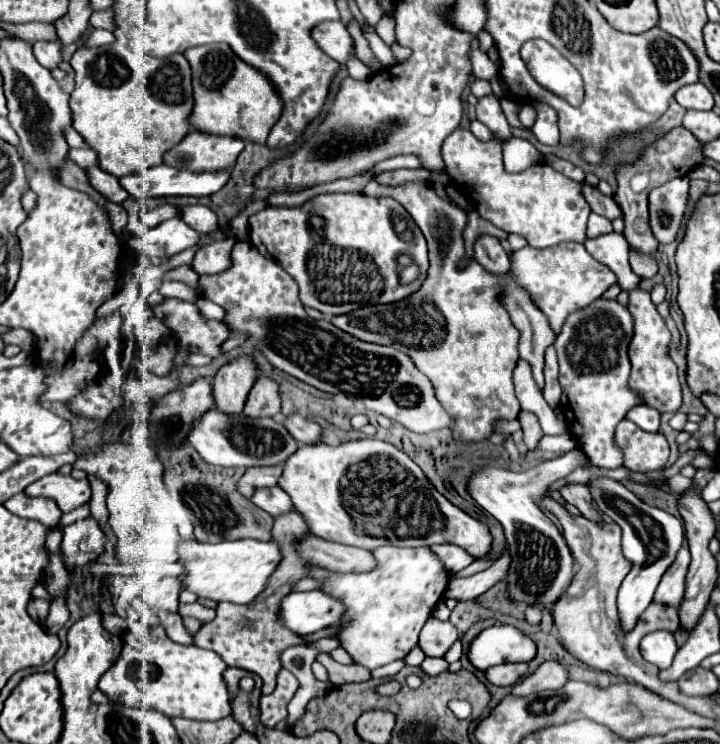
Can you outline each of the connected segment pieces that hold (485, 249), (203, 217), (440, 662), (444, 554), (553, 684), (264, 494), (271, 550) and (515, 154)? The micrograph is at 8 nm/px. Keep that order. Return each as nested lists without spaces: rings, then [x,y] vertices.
[[[490,235],[478,237],[478,241],[474,243],[474,257],[486,271],[494,275],[506,275],[510,271],[508,253],[502,249],[496,237]]]
[[[186,205],[180,209],[178,217],[200,233],[212,233],[218,229],[216,213],[204,205]]]
[[[426,657],[424,663],[422,663],[422,669],[428,671],[430,675],[438,675],[438,673],[448,669],[448,661],[446,659],[438,659],[438,657]]]
[[[434,545],[430,547],[430,551],[440,559],[440,563],[448,573],[458,573],[474,561],[468,553],[464,553],[460,547],[454,545]]]
[[[546,661],[532,675],[528,675],[520,683],[516,683],[512,687],[512,693],[526,697],[530,693],[538,693],[538,691],[544,691],[544,689],[564,687],[566,681],[570,681],[568,667],[558,663],[558,661]]]
[[[278,485],[268,487],[268,489],[258,489],[252,495],[252,503],[258,505],[260,509],[264,509],[266,513],[270,513],[272,517],[290,513],[294,509],[290,495],[286,491],[282,491]]]
[[[258,539],[220,541],[216,545],[186,541],[180,545],[178,553],[180,553],[180,565],[184,565],[188,571],[182,581],[184,589],[196,593],[198,597],[238,605],[252,603],[264,591],[268,577],[274,573],[276,565],[282,559],[276,541],[258,541]]]
[[[512,137],[504,143],[504,165],[506,165],[506,171],[512,171],[512,173],[518,173],[518,171],[524,171],[536,163],[542,161],[542,155],[538,153],[538,149],[526,141],[526,139],[518,139],[518,137]]]

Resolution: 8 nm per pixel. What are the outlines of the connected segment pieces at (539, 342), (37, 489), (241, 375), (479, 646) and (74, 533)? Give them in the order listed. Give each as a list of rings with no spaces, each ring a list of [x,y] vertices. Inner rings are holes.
[[[508,283],[506,293],[502,295],[502,303],[506,305],[514,325],[522,335],[520,357],[530,363],[538,389],[544,389],[544,353],[554,343],[556,335],[548,327],[546,315],[530,301],[530,295],[522,287]]]
[[[50,473],[26,487],[24,493],[30,497],[46,495],[58,503],[58,509],[62,513],[66,513],[90,501],[90,483],[88,479],[74,479],[72,475]]]
[[[240,355],[238,359],[220,367],[212,383],[216,409],[224,413],[240,413],[256,377],[258,367],[248,355]]]
[[[494,625],[472,641],[468,657],[476,669],[486,671],[500,663],[532,661],[536,657],[536,643],[518,627]]]
[[[82,519],[62,527],[62,561],[68,569],[80,569],[94,563],[104,553],[106,535],[94,519]]]

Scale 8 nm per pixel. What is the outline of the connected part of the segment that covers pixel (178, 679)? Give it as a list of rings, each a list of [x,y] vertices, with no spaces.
[[[150,625],[150,633],[146,631],[128,631],[124,635],[124,649],[118,657],[118,661],[100,677],[98,689],[116,703],[122,703],[126,707],[142,707],[148,701],[148,709],[156,709],[168,717],[186,717],[186,719],[200,719],[200,721],[218,721],[222,717],[228,717],[232,713],[230,707],[230,695],[226,689],[226,681],[222,679],[222,673],[226,669],[226,663],[214,653],[200,649],[196,645],[182,647],[168,639],[162,625]]]

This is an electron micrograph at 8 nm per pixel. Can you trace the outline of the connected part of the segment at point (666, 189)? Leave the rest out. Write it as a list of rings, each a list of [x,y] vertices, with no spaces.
[[[678,177],[650,191],[650,227],[660,243],[674,241],[688,197],[688,177]]]

